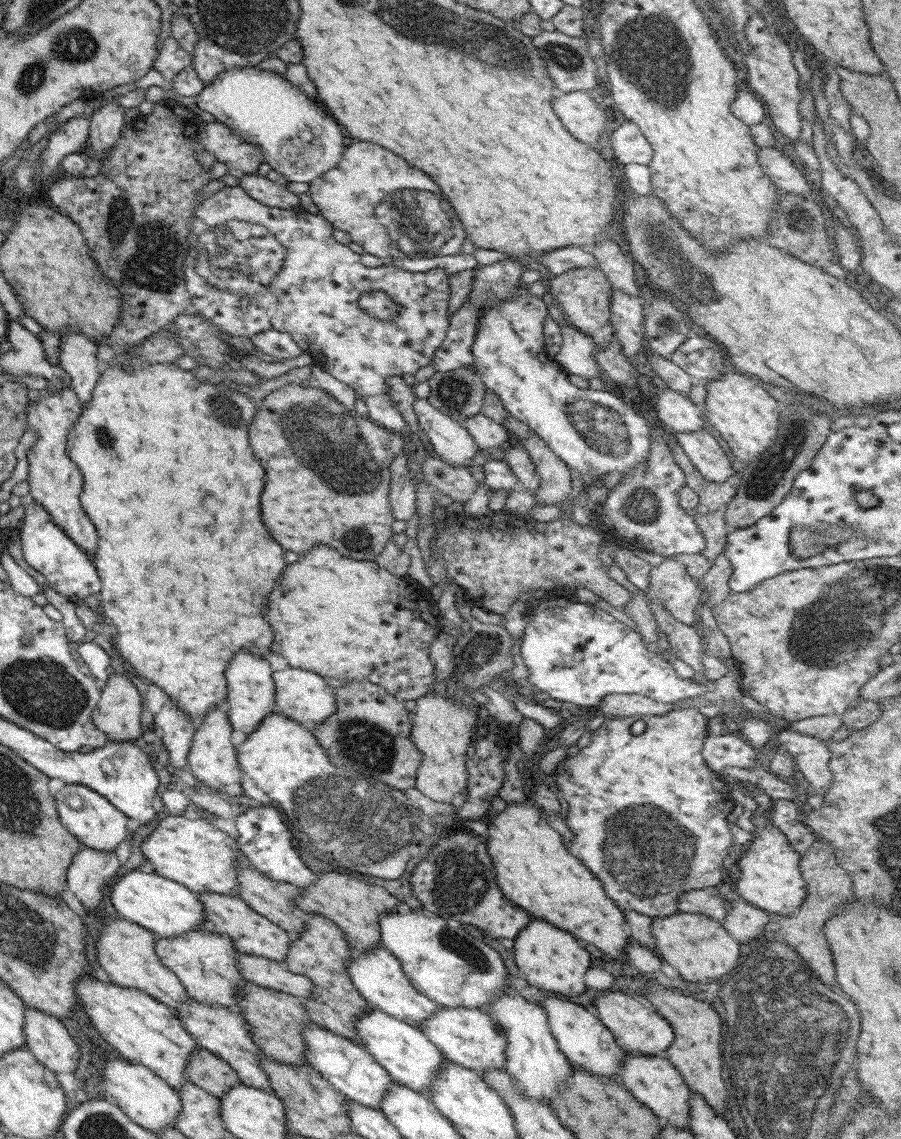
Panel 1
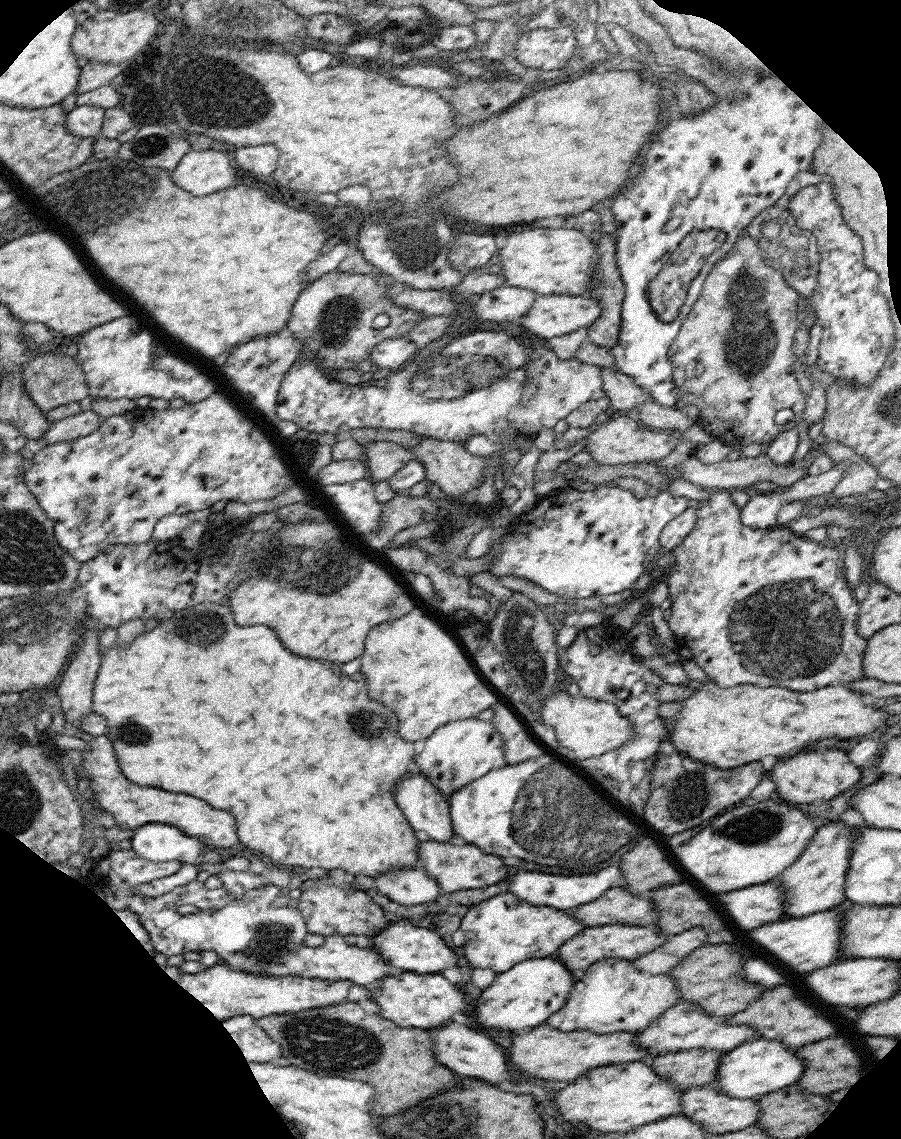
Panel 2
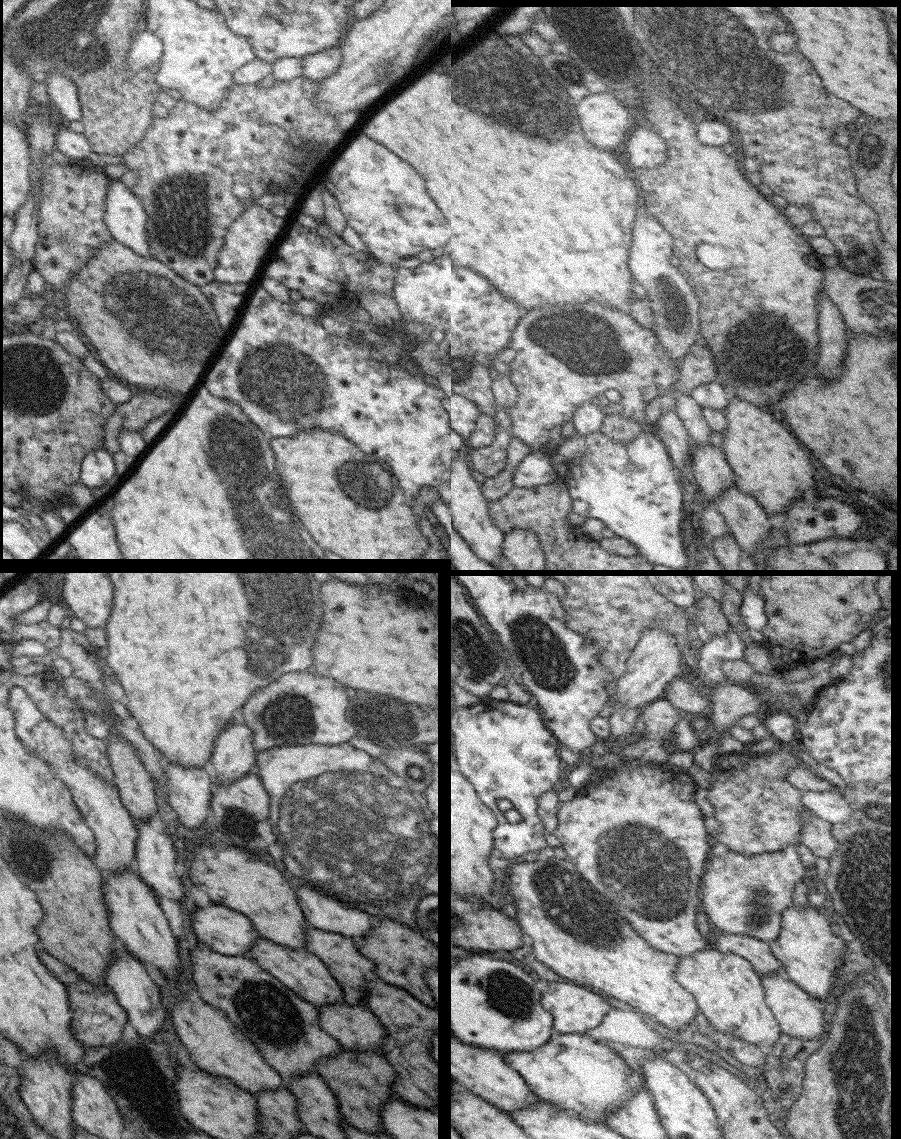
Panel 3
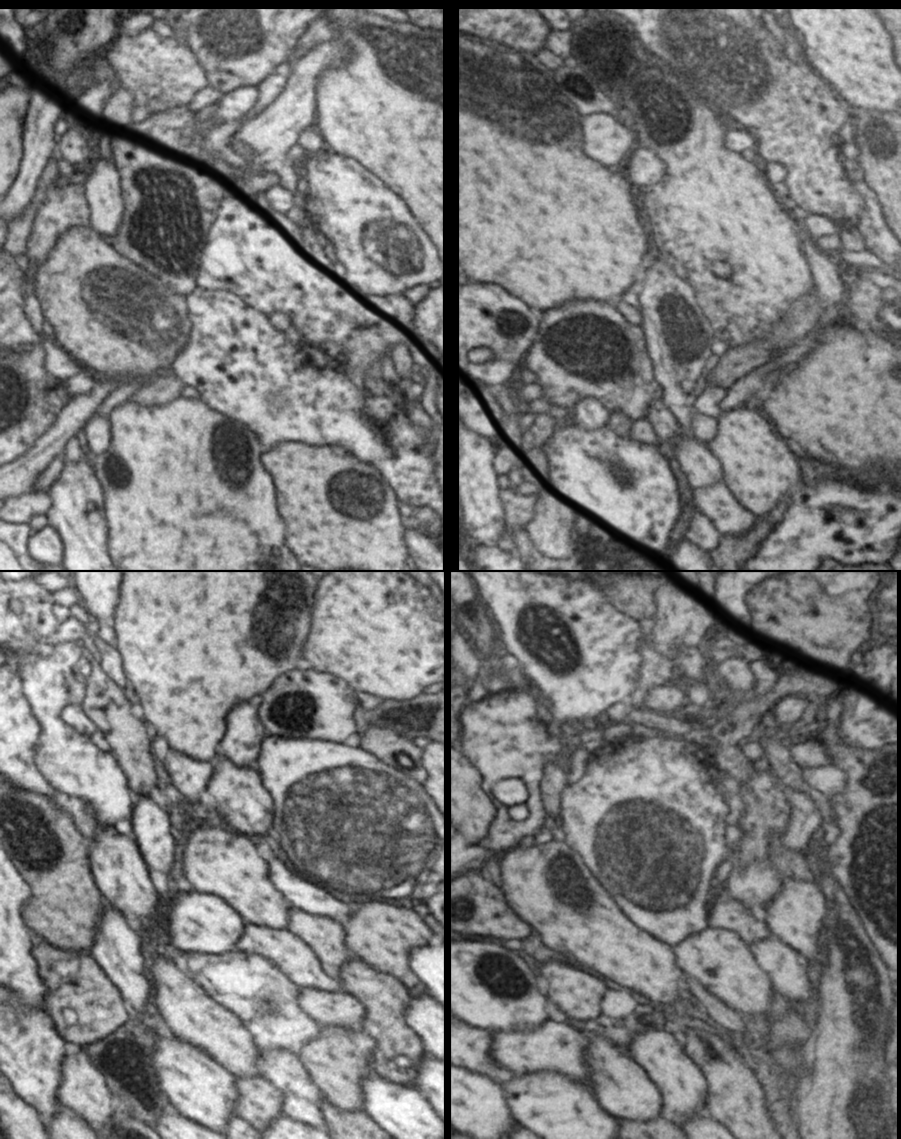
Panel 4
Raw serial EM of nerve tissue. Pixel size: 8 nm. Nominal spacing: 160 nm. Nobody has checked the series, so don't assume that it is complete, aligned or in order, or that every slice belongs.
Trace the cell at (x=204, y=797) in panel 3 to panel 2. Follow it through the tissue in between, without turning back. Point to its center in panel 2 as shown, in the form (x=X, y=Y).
(x=410, y=885)

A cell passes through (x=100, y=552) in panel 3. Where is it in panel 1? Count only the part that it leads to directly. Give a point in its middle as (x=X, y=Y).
(x=55, y=481)

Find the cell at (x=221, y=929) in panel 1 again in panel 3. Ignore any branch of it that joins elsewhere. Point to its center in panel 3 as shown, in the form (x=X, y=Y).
(x=299, y=970)

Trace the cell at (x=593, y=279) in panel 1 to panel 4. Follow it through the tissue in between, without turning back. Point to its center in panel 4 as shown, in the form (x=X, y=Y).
(x=585, y=349)

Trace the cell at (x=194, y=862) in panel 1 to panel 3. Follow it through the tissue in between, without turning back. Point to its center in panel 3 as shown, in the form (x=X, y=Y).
(x=232, y=877)

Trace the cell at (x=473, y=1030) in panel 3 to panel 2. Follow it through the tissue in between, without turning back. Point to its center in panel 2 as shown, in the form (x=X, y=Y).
(x=748, y=845)

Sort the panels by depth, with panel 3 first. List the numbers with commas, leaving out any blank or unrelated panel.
3, 4, 2, 1

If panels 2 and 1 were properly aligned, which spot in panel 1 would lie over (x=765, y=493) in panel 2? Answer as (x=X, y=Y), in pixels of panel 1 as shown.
(x=731, y=745)

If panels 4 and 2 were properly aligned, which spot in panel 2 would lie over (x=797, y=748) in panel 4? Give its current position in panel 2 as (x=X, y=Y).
(x=817, y=461)

